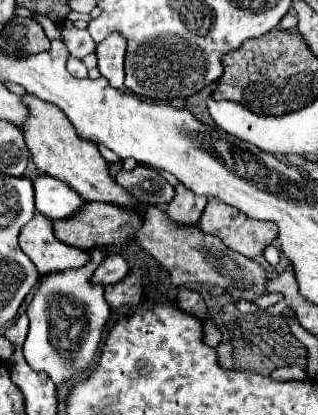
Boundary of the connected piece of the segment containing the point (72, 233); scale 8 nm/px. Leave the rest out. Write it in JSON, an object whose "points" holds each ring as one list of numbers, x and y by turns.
{"points":[[88,202,84,204,84,210,72,218,64,218,64,222,52,222,52,228,56,232,56,238,60,238,68,246,80,246,82,250,92,246,110,246,110,244,122,244,132,240,136,230,142,226,142,218,138,214,132,214,132,210,122,210,114,204,104,202]]}

